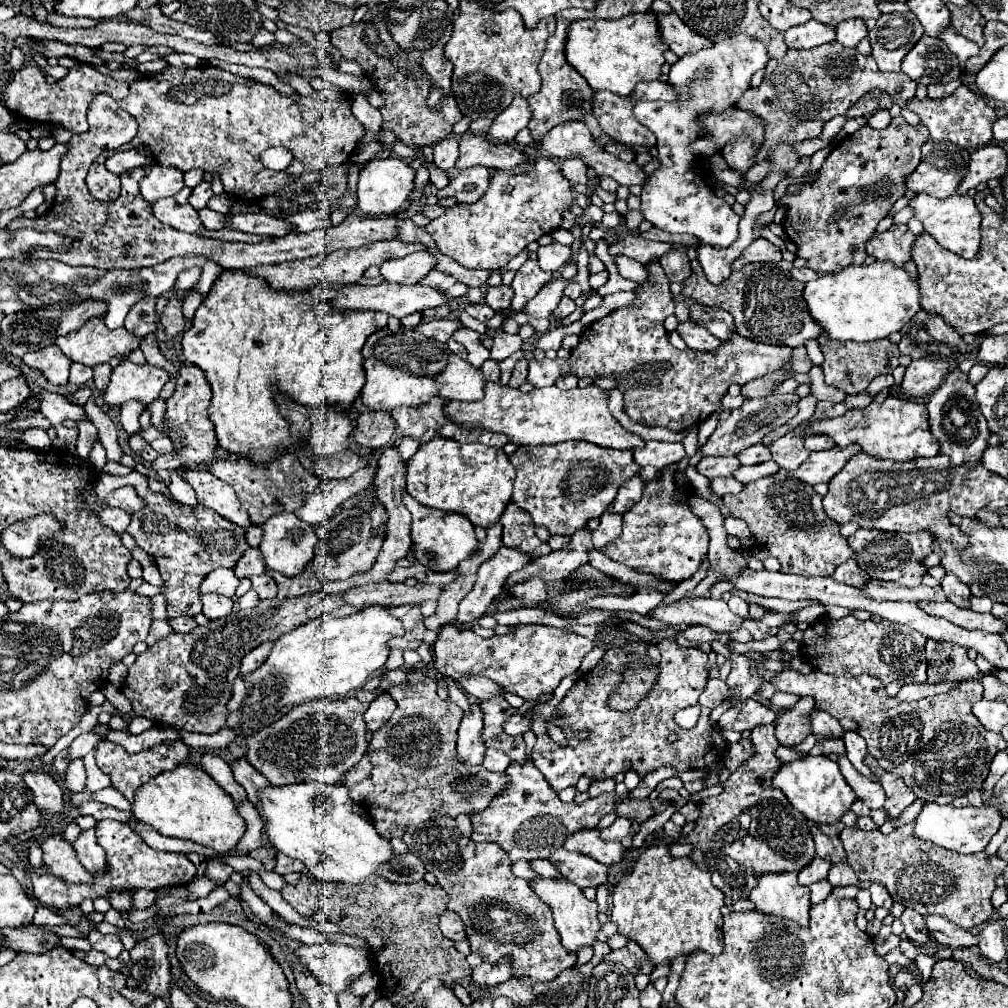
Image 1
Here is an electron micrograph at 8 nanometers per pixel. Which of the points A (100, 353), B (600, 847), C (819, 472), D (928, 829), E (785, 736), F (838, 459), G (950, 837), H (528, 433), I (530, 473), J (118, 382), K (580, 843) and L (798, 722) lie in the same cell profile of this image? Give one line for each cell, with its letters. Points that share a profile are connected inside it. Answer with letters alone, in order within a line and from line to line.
A
B K
C F
D G
E L
H
I
J

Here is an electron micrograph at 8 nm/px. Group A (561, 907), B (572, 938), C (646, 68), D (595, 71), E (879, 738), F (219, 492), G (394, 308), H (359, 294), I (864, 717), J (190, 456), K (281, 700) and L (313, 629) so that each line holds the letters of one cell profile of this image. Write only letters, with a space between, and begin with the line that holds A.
A B
C D
E I
F
G H
J
K L

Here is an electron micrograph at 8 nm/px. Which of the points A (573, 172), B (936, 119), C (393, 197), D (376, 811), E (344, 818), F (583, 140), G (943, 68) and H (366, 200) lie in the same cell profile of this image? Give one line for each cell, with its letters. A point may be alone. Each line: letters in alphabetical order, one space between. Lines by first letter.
A
B
C H
D
E
F
G

